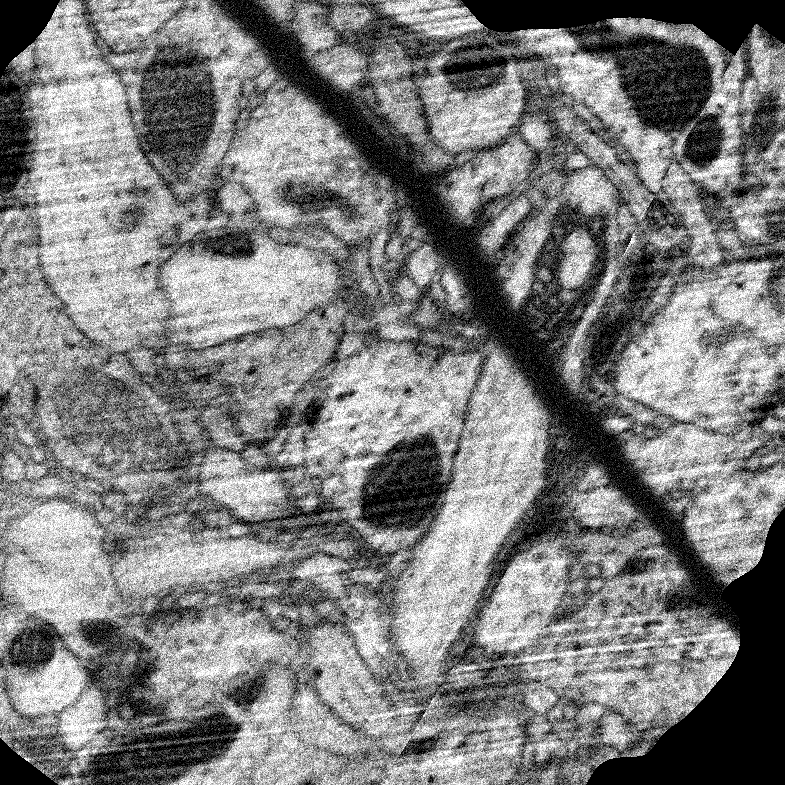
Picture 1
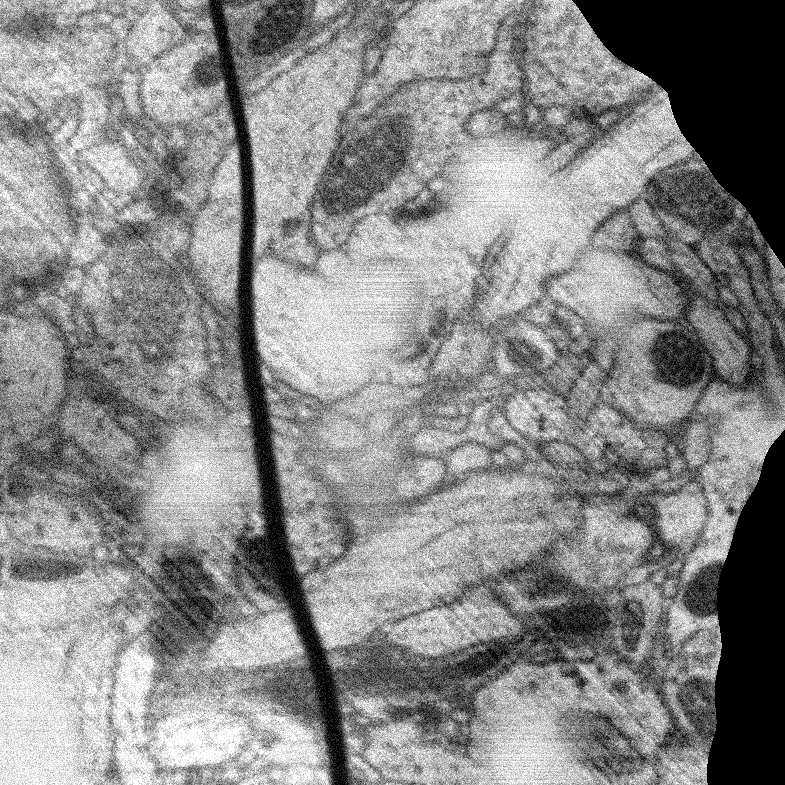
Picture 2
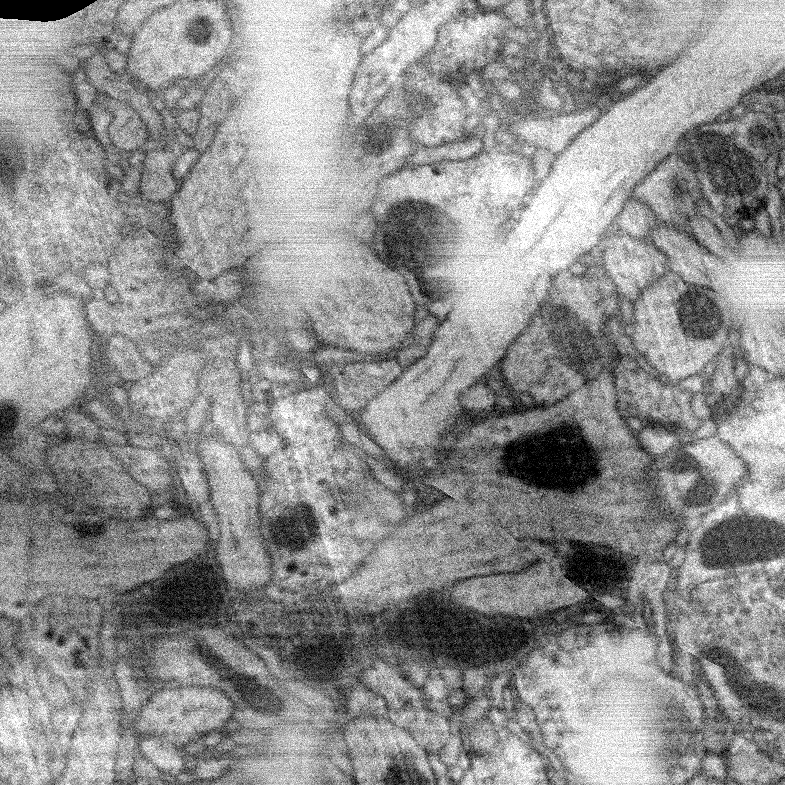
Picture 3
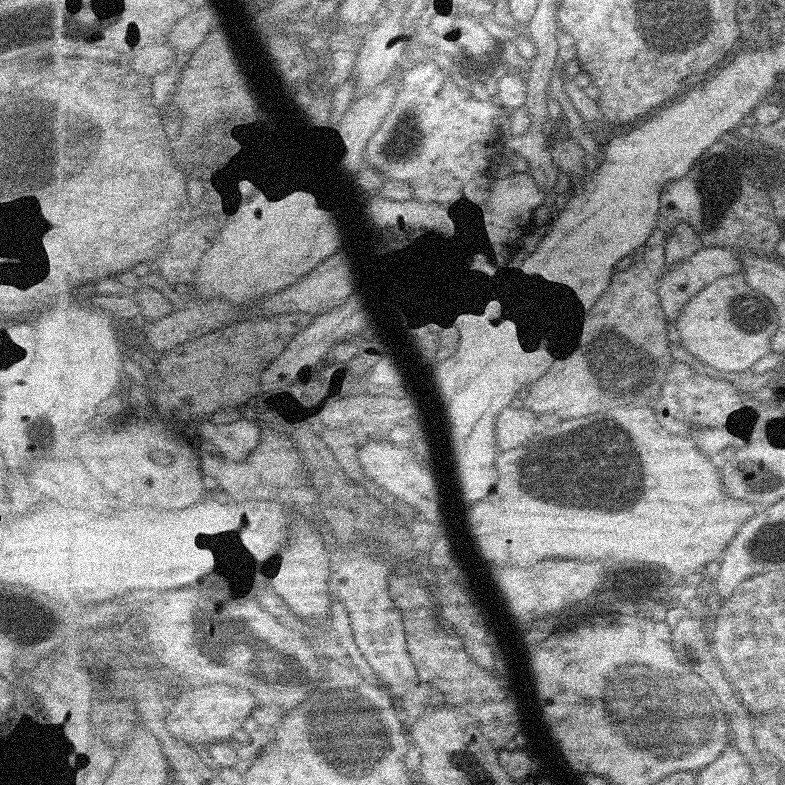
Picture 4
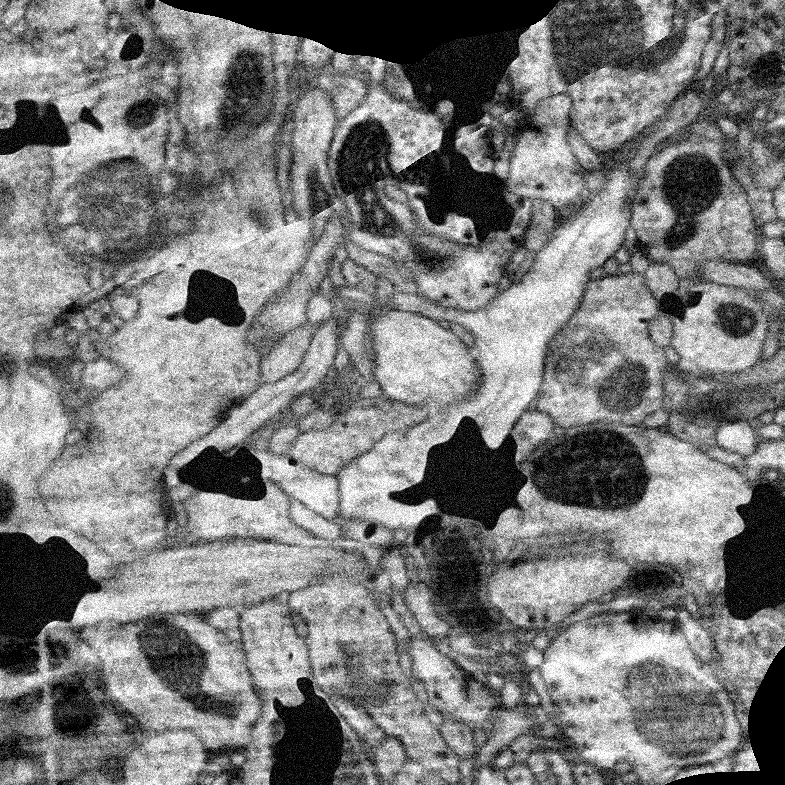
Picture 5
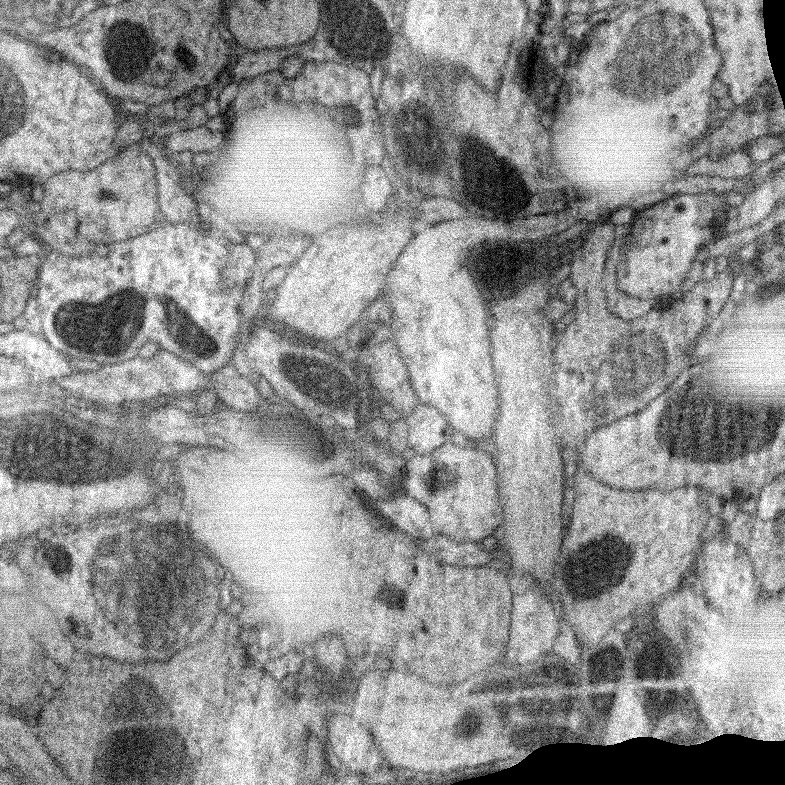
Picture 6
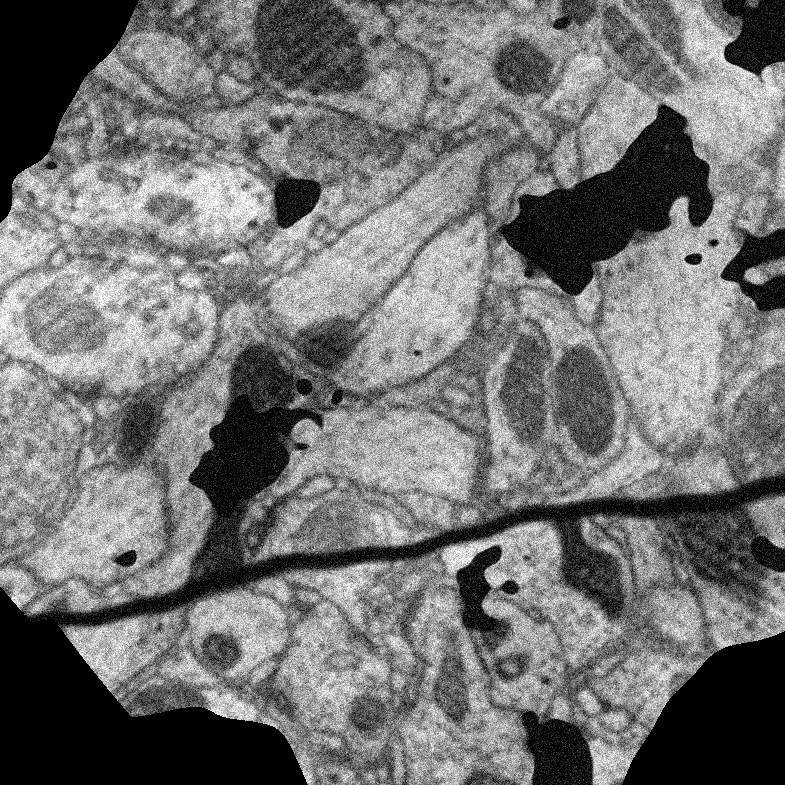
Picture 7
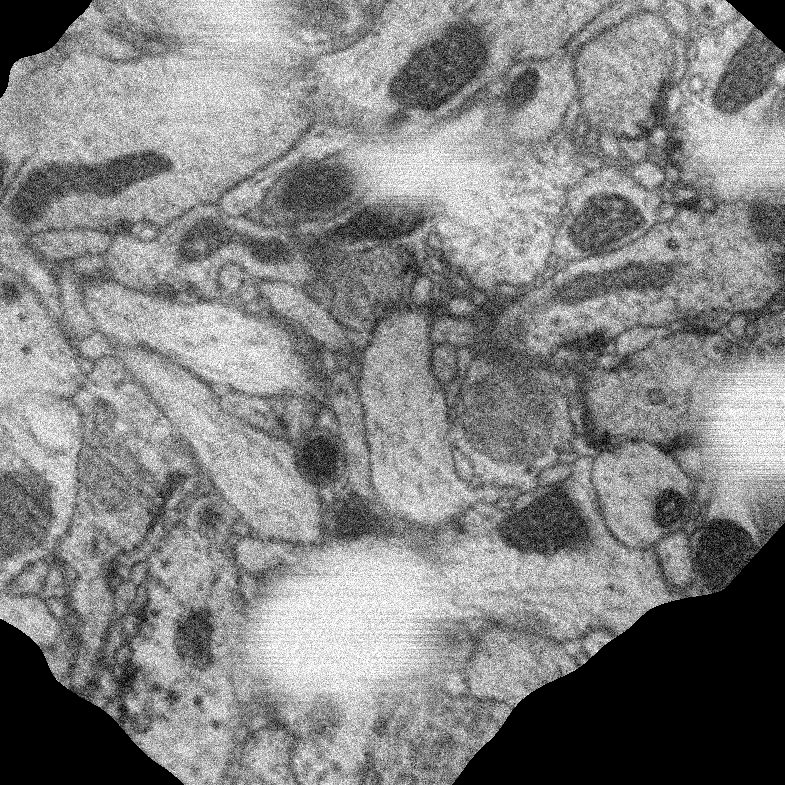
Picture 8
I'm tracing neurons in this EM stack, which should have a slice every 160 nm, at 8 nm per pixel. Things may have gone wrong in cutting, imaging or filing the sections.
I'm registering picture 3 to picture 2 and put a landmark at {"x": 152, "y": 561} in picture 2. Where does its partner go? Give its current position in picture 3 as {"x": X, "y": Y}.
{"x": 165, "y": 525}

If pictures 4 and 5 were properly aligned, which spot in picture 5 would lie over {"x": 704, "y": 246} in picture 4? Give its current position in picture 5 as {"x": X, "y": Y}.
{"x": 679, "y": 254}

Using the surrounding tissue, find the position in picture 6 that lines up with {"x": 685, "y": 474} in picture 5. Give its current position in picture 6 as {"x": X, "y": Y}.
{"x": 421, "y": 47}

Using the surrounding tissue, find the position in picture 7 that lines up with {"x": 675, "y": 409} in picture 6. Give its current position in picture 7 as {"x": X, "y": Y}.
{"x": 338, "y": 93}

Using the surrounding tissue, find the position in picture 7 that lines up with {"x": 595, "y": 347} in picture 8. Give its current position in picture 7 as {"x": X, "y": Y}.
{"x": 385, "y": 611}

